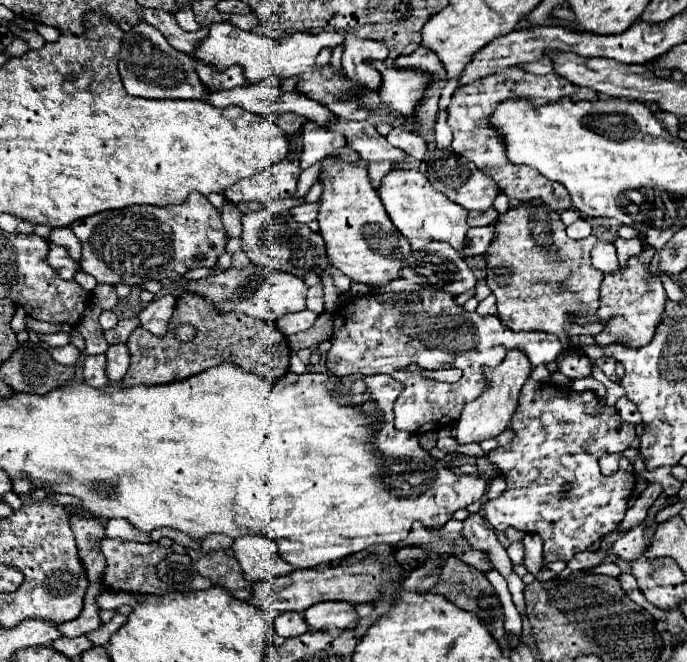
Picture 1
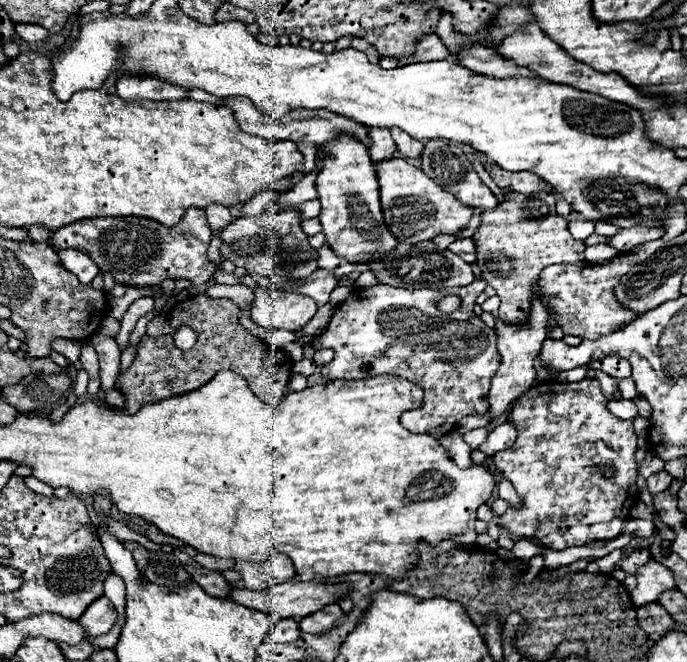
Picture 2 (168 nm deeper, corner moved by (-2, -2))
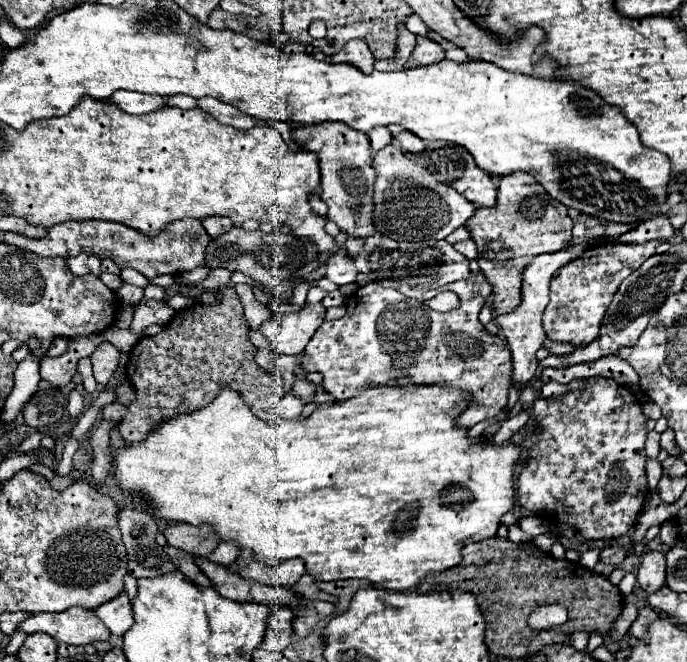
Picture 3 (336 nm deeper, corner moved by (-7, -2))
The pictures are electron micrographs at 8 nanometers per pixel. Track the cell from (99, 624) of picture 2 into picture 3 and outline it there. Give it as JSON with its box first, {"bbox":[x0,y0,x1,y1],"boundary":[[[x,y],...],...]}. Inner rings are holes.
{"bbox":[96,592,134,636],"boundary":[[[126,592],[104,602],[100,608],[96,608],[96,614],[114,636],[124,636],[124,632],[134,624],[132,604],[130,604],[130,598],[126,596]]]}

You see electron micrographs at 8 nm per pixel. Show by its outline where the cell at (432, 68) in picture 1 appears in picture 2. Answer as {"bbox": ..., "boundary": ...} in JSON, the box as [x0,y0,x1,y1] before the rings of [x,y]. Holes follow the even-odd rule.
{"bbox":[407,34,449,60],"boundary":[[[427,34],[419,40],[419,46],[413,56],[407,60],[445,60],[449,56],[447,48],[443,48],[443,42],[435,34]]]}

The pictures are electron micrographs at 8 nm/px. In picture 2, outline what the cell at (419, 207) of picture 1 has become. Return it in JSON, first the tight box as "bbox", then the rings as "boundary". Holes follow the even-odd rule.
{"bbox":[377,158,473,240],"boundary":[[[391,158],[387,162],[377,164],[377,178],[379,178],[379,190],[381,190],[381,206],[385,214],[385,224],[393,232],[397,240],[405,238],[417,238],[417,240],[431,240],[437,234],[459,234],[469,218],[473,216],[473,210],[459,204],[455,196],[439,188],[429,176],[423,174],[423,170],[409,164],[405,158]]]}

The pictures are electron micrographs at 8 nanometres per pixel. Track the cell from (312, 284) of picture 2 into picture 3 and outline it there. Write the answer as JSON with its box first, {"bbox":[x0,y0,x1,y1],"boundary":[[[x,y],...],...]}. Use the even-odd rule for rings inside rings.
{"bbox":[326,250,356,286],"boundary":[[[338,250],[330,256],[328,264],[326,264],[326,278],[336,282],[338,286],[344,286],[344,284],[352,284],[356,282],[356,266],[354,266],[354,260],[348,256],[346,250]]]}

